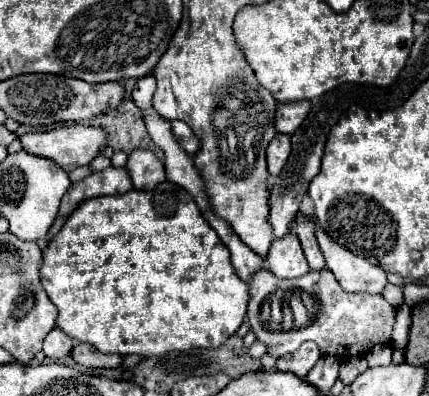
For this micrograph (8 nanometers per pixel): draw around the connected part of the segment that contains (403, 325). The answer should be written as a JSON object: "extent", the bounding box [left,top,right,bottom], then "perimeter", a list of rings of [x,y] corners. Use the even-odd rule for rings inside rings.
{"extent":[392,304,410,348],"perimeter":[[[402,304],[396,308],[396,322],[392,328],[392,348],[404,348],[408,340],[408,330],[410,330],[410,306]]]}

